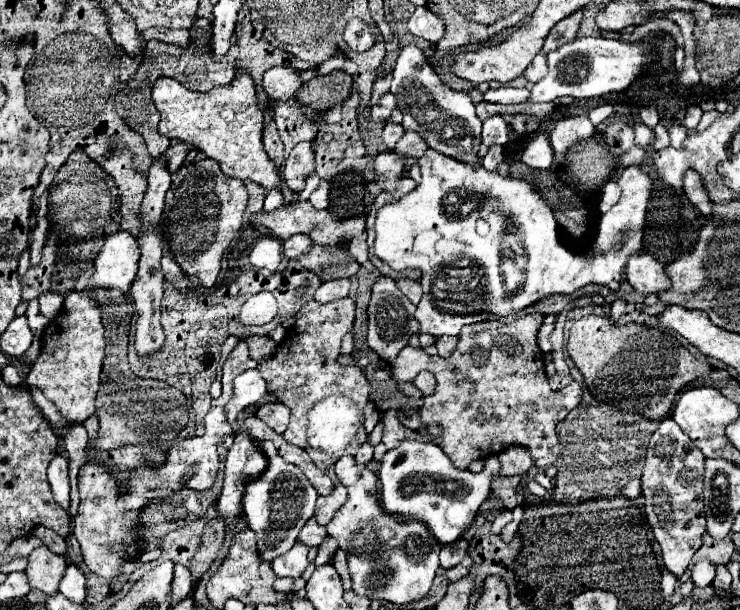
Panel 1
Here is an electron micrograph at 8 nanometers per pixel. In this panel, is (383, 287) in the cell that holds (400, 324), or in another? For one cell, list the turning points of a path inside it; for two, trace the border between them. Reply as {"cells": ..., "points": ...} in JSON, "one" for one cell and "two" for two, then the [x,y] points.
{"cells":"one","points":[[401,314]]}

